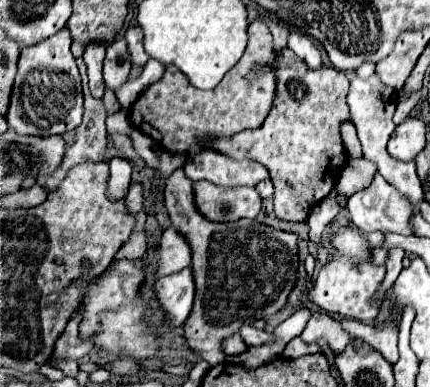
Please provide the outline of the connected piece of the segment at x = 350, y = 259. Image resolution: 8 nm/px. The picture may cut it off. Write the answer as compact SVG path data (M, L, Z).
M347 229L335 235L329 235L331 247L335 247L333 257L325 263L307 291L307 299L327 313L339 313L357 321L373 321L383 305L383 299L375 299L375 293L385 279L385 265L375 265L369 259L369 241L363 233Z

